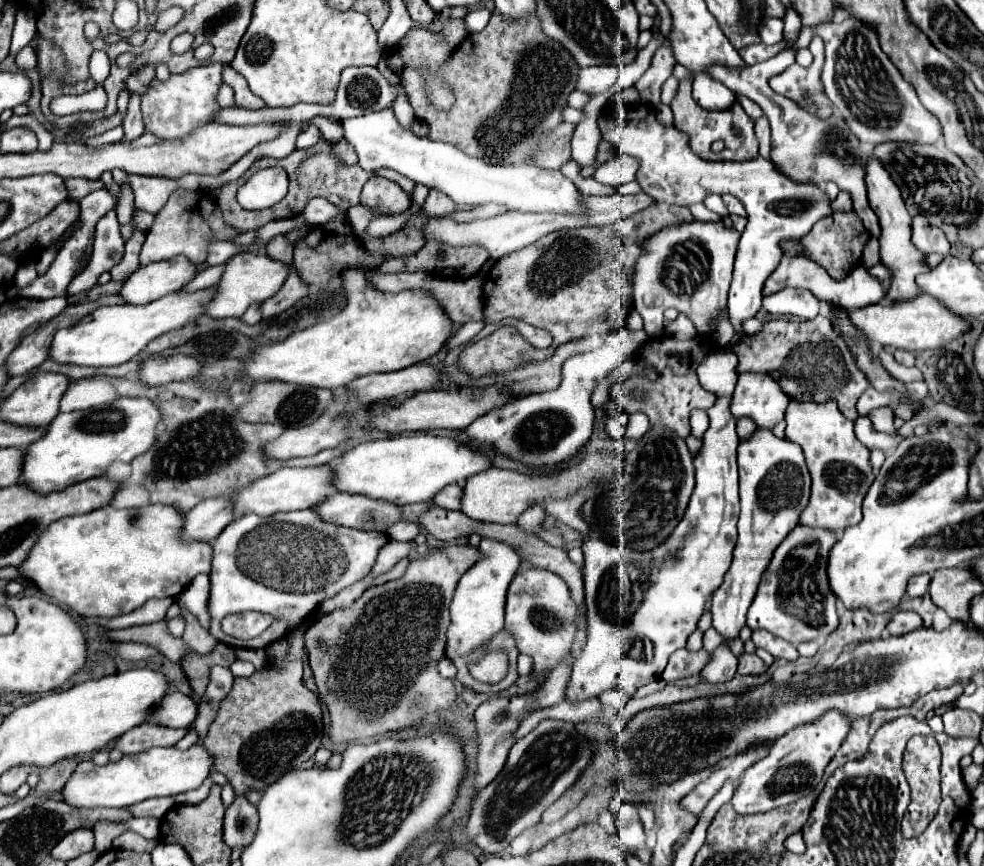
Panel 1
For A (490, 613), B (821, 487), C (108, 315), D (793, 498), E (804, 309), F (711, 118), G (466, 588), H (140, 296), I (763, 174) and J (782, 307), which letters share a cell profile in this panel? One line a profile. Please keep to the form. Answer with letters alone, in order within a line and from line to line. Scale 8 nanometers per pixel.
A G
B
C
D
E J
F
H
I

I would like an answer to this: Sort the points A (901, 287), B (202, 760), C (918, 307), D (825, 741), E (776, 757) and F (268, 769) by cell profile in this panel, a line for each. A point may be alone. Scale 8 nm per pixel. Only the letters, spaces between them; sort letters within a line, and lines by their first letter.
A
B
C
D E
F

